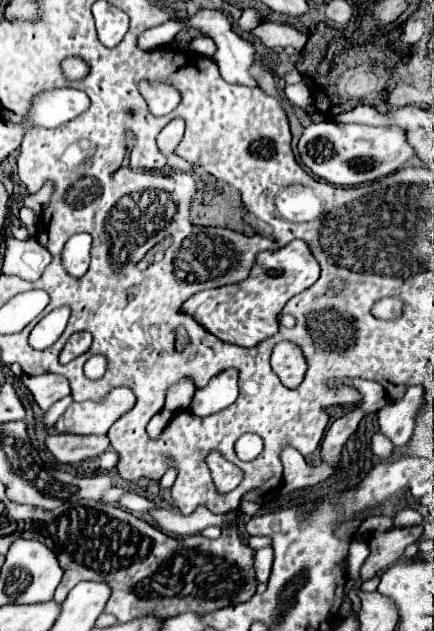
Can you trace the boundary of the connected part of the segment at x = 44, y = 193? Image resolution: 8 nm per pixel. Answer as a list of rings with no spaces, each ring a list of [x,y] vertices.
[[[46,183],[40,191],[33,195],[25,195],[22,197],[19,202],[22,207],[28,207],[30,209],[34,209],[36,211],[36,215],[40,217],[40,213],[42,213],[42,209],[48,205],[48,199],[50,199],[50,195],[52,195],[52,185],[50,183]]]

